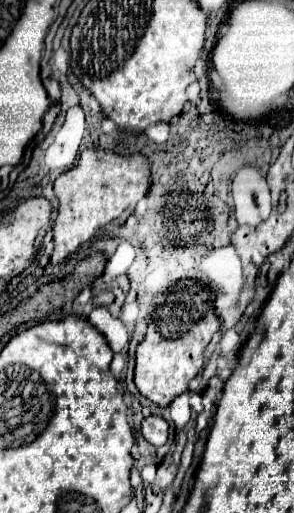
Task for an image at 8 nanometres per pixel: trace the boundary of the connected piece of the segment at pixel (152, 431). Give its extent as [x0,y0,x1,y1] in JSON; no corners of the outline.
[142,415,168,447]

